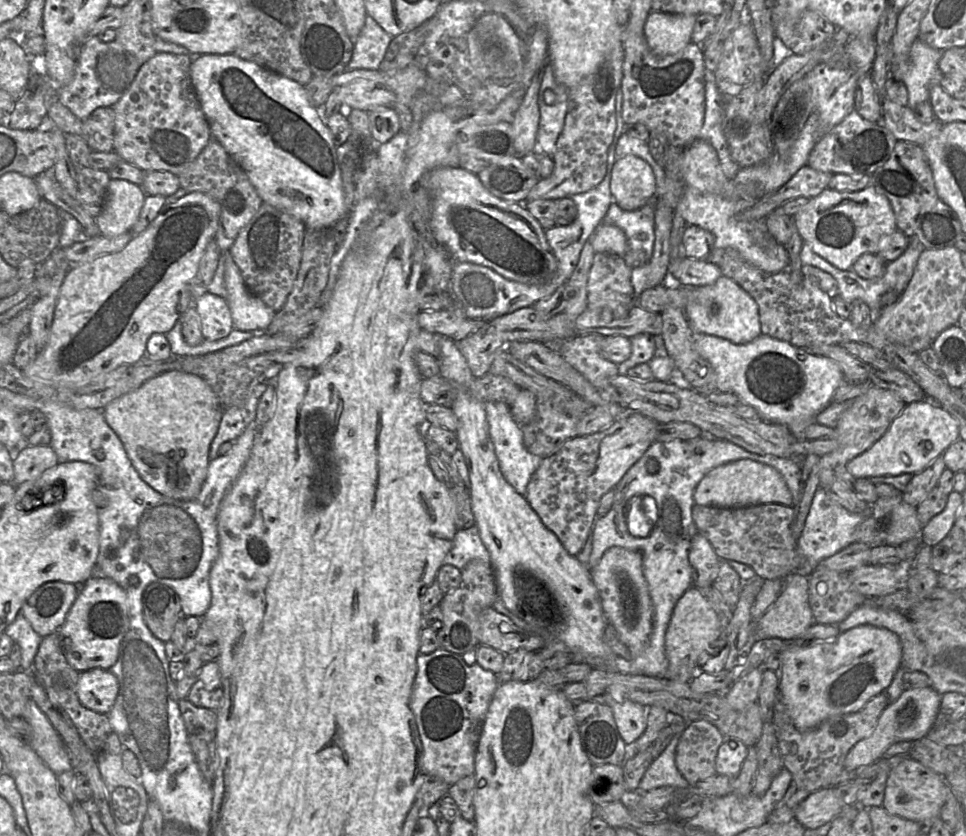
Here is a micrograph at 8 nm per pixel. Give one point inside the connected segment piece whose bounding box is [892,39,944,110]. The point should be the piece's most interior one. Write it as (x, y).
(922, 71)

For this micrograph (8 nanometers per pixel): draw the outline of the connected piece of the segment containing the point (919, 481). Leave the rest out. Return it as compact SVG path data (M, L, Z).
M940 455L922 471L913 474L912 479L902 491L902 501L912 506L918 506L926 495L937 486L939 477L945 468L943 456Z

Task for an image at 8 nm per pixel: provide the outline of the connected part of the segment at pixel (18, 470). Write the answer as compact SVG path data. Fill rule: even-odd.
M30 445L14 453L11 483L15 486L36 479L45 470L58 464L58 458L50 445Z

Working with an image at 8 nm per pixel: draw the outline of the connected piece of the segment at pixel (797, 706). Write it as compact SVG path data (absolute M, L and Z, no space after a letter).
M859 625L837 636L802 646L790 647L781 653L779 694L787 711L800 731L809 731L837 715L854 713L892 682L901 664L902 646L897 634L872 625Z

